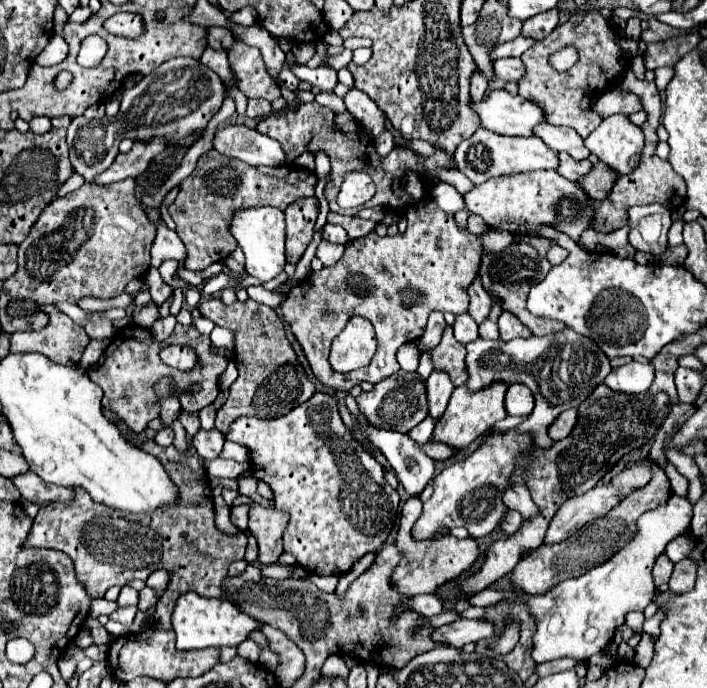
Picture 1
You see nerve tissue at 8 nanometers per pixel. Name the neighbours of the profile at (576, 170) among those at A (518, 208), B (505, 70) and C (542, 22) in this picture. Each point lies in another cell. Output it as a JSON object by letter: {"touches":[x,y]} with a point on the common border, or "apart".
{"A":{"touches":[564,177]},"B":"apart","C":"apart"}

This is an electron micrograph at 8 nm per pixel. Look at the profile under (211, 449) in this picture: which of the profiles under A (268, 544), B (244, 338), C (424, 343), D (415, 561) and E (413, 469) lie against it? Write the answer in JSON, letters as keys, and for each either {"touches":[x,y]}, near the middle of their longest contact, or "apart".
{"A":"apart","B":{"touches":[219,430]},"C":"apart","D":"apart","E":"apart"}

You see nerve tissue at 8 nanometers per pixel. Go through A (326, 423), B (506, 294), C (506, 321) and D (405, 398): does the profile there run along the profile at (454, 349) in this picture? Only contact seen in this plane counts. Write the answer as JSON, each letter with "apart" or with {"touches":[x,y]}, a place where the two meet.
{"A":"apart","B":"apart","C":"apart","D":"apart"}

